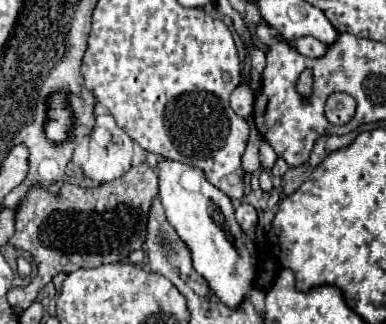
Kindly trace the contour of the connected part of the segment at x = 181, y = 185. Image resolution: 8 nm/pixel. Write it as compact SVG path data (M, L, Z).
M163 160L159 168L159 198L169 224L191 252L193 268L207 280L213 294L227 308L241 308L257 278L257 250L255 242L237 224L231 200L209 184L199 168L173 160Z

